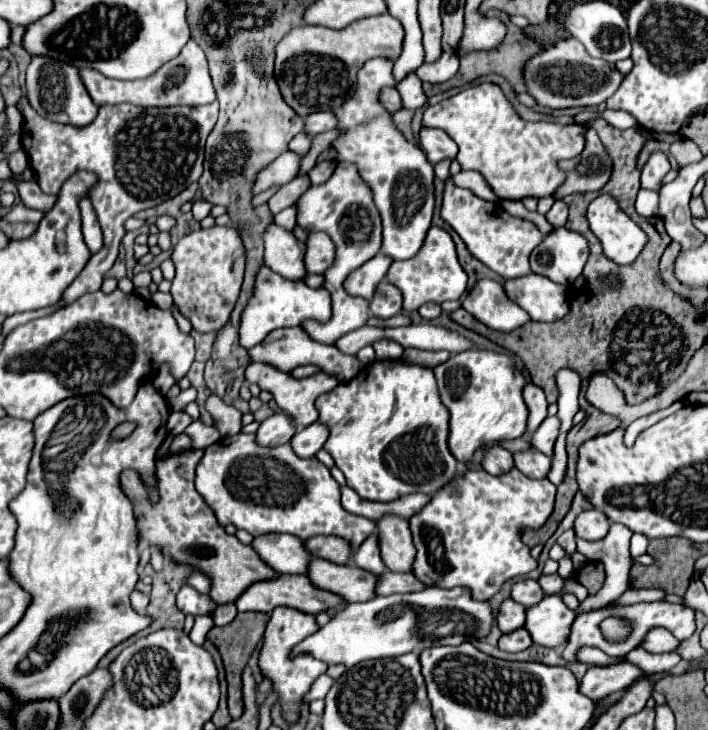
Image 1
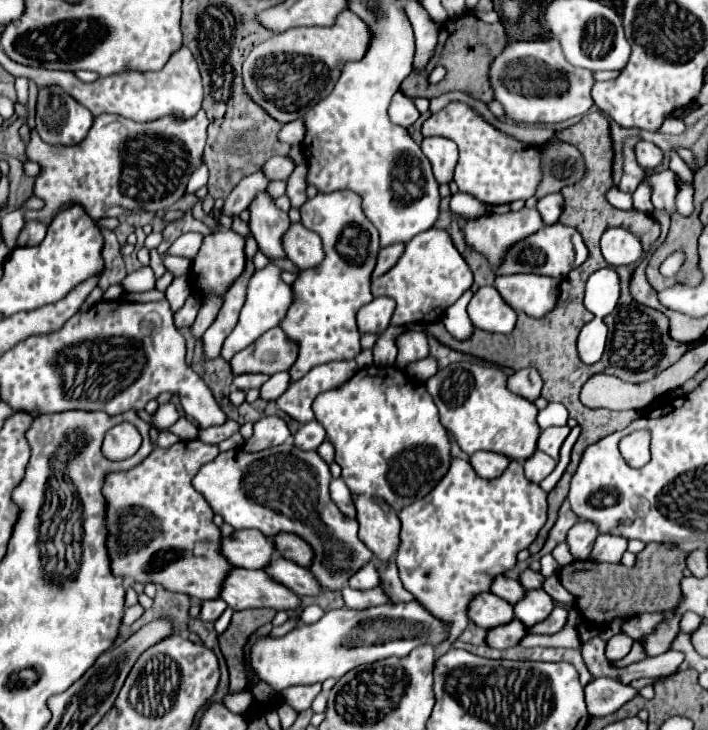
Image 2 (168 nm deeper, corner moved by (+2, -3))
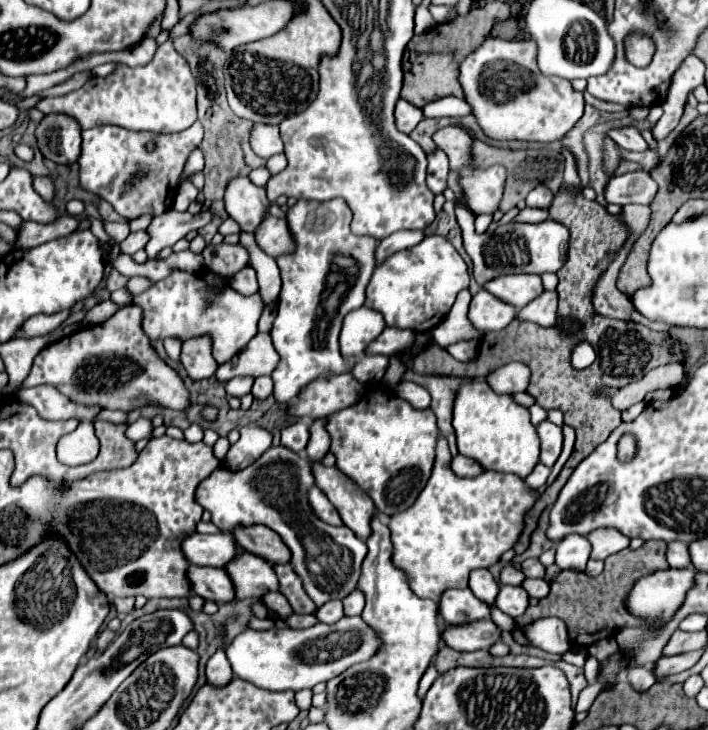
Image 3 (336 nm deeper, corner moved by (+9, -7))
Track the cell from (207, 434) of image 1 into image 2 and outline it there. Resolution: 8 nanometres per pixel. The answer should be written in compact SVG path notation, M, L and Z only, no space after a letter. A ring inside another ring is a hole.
M225 421L225 423L219 425L219 427L209 427L209 429L205 429L205 431L199 431L199 439L205 441L205 443L217 445L217 443L225 441L227 437L231 437L235 431L239 431L239 423L235 423L235 421Z

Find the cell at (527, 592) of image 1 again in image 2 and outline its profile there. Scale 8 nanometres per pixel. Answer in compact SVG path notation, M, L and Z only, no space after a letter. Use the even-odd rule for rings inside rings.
M497 575L493 579L493 583L491 583L491 593L513 605L513 603L517 603L521 599L525 589L521 589L521 585L517 585L515 579L509 579L505 575Z

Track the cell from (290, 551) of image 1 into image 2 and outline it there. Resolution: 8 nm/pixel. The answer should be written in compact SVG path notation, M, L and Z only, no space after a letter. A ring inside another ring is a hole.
M239 529L235 531L231 537L223 537L221 539L221 555L235 567L243 567L243 569L263 569L273 555L273 543L271 539L267 539L263 533L259 533L257 529Z

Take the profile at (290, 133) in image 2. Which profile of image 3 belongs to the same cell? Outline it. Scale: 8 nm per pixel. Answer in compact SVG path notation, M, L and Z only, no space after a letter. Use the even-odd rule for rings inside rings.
M254 125L250 145L256 151L256 155L260 155L264 159L284 151L284 143L280 139L276 125Z

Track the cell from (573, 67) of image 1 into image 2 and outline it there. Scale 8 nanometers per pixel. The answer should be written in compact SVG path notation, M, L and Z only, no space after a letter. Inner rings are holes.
M555 39L511 41L489 65L489 85L495 101L505 109L505 117L517 123L561 123L575 115L585 115L593 105L593 73L571 67L561 57Z

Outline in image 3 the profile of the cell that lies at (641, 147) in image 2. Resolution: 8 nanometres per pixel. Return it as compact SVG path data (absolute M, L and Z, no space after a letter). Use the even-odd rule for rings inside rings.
M622 127L608 131L608 137L624 151L646 151L648 145L636 127Z

